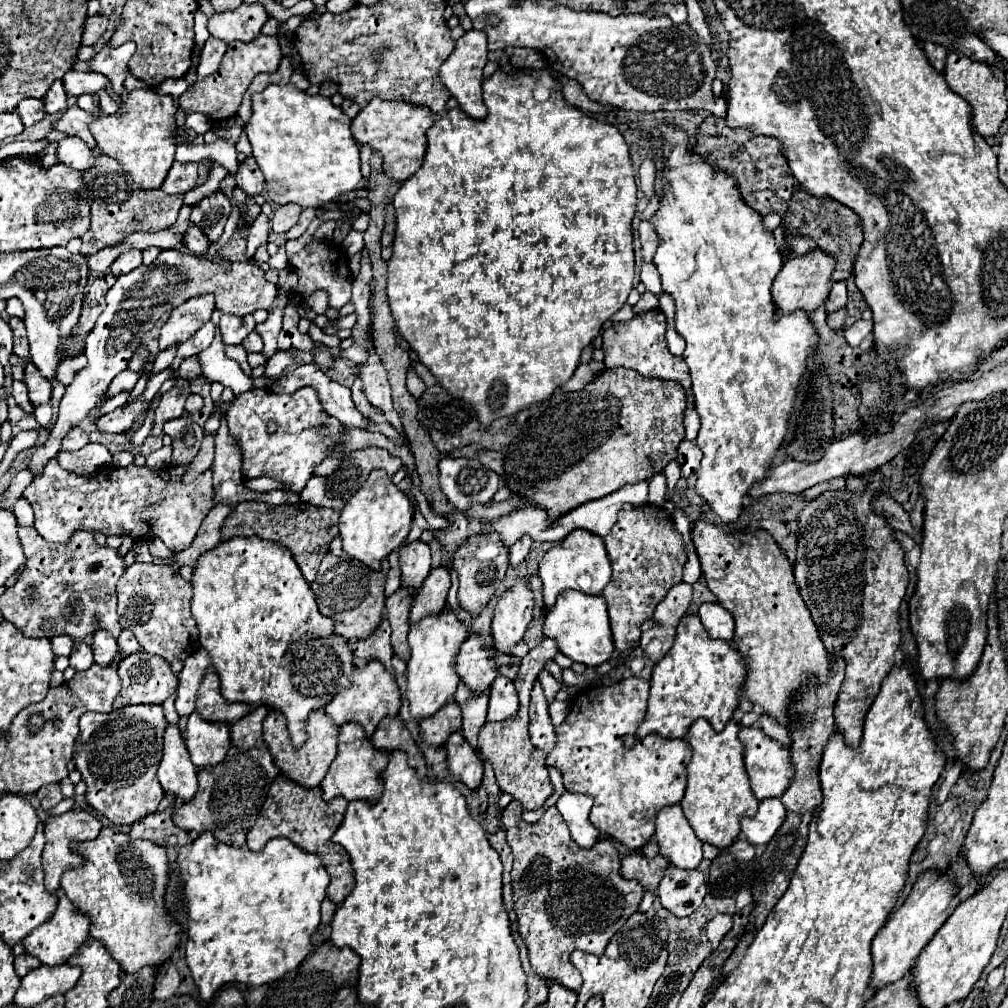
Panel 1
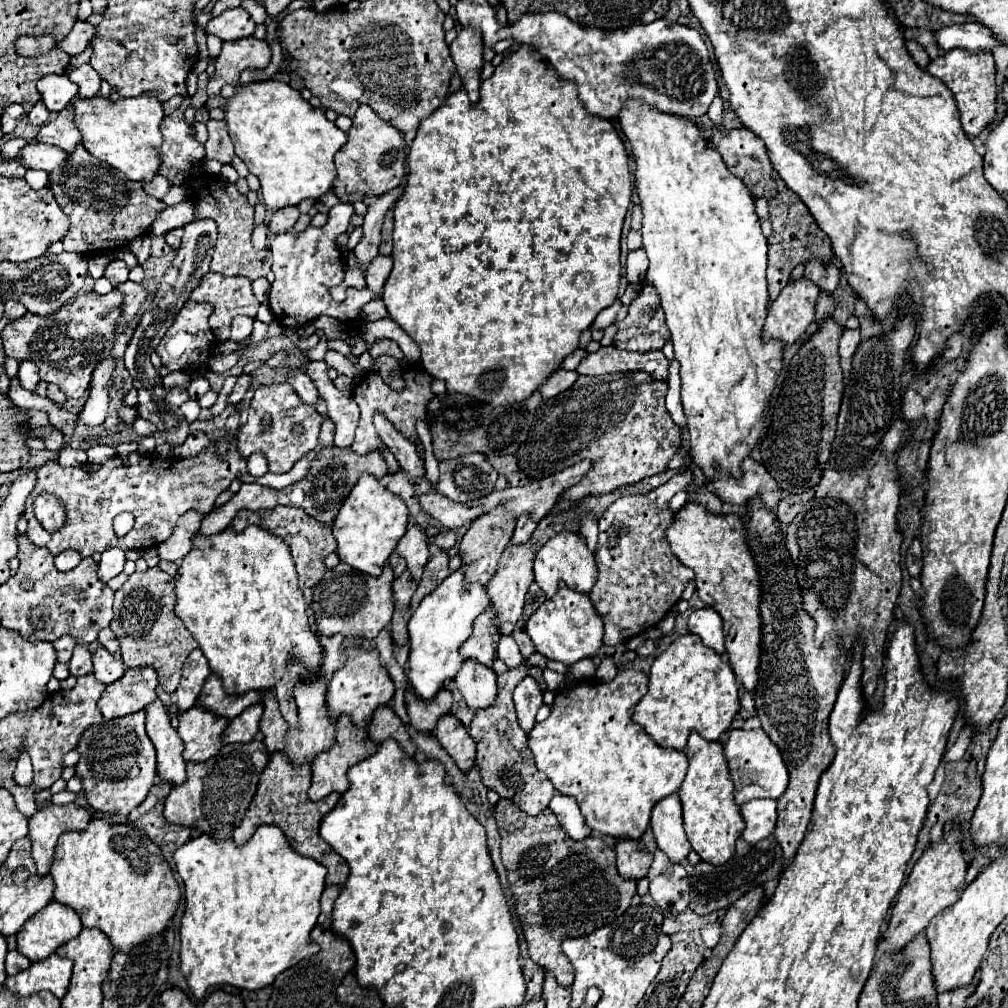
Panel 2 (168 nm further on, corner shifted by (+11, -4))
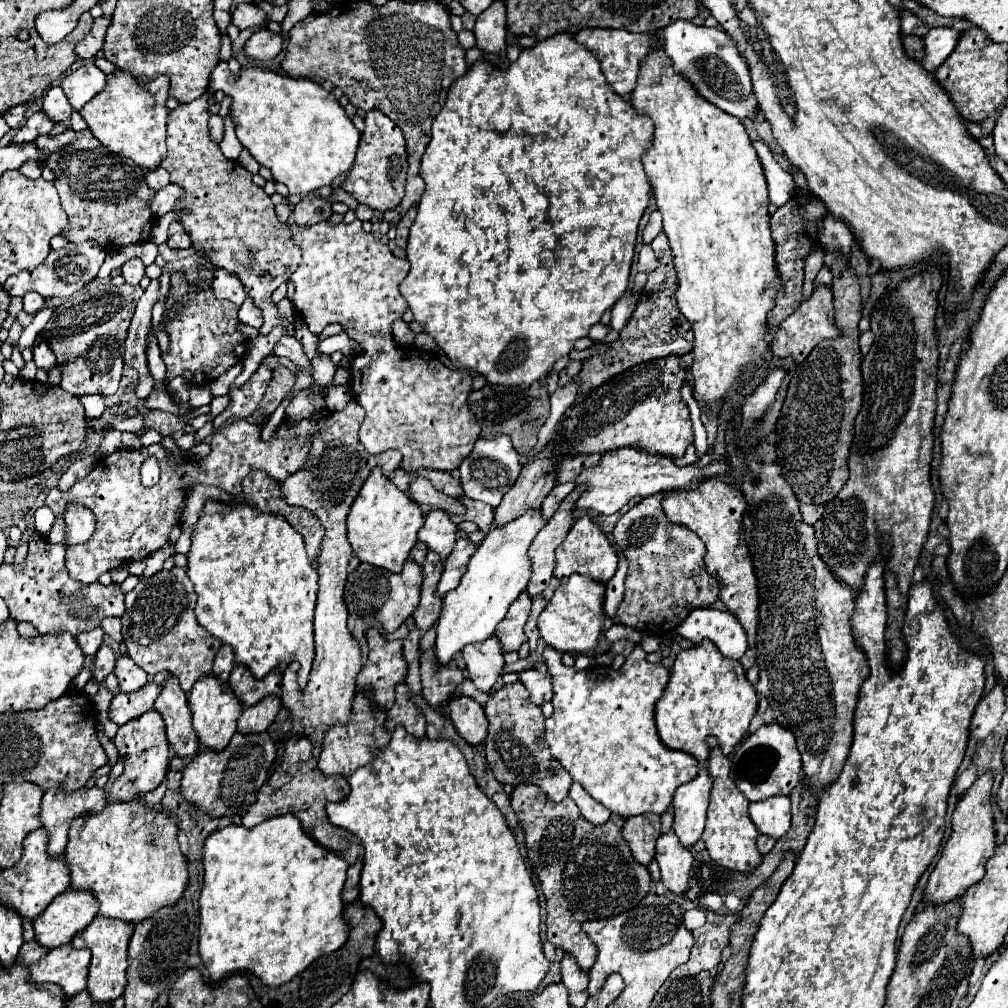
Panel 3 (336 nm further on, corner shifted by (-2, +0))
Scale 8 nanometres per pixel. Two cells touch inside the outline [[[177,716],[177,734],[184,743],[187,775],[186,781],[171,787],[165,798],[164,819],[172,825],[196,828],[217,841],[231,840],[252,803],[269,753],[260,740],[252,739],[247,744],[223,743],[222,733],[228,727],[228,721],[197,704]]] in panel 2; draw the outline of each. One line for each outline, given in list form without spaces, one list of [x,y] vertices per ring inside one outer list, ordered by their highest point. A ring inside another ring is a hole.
[[[195,704],[189,711],[178,713],[177,734],[184,743],[184,759],[206,762],[222,749],[222,733],[228,721]]]
[[[252,739],[247,744],[223,743],[222,749],[206,762],[187,761],[186,781],[180,786],[171,787],[171,792],[165,798],[165,821],[180,827],[196,828],[217,841],[231,840],[235,828],[252,803],[268,758],[265,744]]]

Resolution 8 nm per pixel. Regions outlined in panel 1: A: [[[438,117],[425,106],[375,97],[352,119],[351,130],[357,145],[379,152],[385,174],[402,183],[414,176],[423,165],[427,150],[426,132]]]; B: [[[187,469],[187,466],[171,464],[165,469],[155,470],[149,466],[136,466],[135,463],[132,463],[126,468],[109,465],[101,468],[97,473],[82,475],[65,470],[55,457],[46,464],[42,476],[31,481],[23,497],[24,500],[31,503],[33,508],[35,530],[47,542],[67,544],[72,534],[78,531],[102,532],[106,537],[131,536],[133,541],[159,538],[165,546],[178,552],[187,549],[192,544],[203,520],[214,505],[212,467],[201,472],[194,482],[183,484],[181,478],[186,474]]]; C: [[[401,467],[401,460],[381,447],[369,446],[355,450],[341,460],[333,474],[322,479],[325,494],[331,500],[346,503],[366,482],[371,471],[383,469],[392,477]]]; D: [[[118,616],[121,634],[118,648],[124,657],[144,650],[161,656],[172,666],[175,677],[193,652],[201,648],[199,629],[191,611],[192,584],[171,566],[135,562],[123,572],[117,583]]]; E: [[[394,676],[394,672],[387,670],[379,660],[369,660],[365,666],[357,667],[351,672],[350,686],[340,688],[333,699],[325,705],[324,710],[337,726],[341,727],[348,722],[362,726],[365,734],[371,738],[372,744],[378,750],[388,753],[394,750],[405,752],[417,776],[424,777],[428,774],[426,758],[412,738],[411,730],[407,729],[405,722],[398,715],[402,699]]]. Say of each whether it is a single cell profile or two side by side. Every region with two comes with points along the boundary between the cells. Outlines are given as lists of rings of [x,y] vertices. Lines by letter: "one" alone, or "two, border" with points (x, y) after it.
A: one
B: one
C: one
D: two, border (122, 629), (128, 629), (142, 648)
E: two, border (397, 715), (393, 717), (386, 716), (369, 736)

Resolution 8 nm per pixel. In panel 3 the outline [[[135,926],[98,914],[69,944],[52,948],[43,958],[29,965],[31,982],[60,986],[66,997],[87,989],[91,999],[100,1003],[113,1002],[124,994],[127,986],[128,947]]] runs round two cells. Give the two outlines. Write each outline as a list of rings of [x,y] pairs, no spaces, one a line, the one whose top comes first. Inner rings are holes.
[[[102,914],[84,928],[79,934],[75,934],[70,942],[74,948],[89,948],[92,957],[89,967],[87,990],[91,999],[102,1002],[113,1002],[124,994],[127,986],[128,947],[133,937],[135,924],[125,923],[123,920],[108,918]]]
[[[71,943],[52,948],[43,958],[29,965],[33,983],[60,986],[66,997],[75,996],[87,988],[92,954],[89,948],[74,948]]]

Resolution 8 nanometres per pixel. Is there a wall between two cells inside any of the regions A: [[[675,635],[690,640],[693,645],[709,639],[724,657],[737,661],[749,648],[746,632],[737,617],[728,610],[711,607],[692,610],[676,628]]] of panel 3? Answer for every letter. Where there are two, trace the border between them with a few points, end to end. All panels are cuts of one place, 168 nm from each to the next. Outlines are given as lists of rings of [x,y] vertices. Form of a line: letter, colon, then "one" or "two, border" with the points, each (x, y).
A: one

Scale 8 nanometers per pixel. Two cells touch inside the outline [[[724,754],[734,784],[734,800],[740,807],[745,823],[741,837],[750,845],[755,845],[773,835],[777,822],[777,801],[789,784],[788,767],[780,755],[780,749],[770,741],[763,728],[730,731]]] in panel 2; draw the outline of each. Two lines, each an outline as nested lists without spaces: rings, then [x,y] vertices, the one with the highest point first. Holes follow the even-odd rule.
[[[763,728],[733,729],[730,731],[729,737],[723,747],[728,769],[732,775],[736,805],[739,807],[745,802],[756,799],[778,801],[789,784],[788,767],[784,764],[780,749],[770,741],[770,737]]]
[[[756,799],[739,807],[745,823],[741,835],[745,842],[755,845],[773,835],[777,822],[777,801]]]

